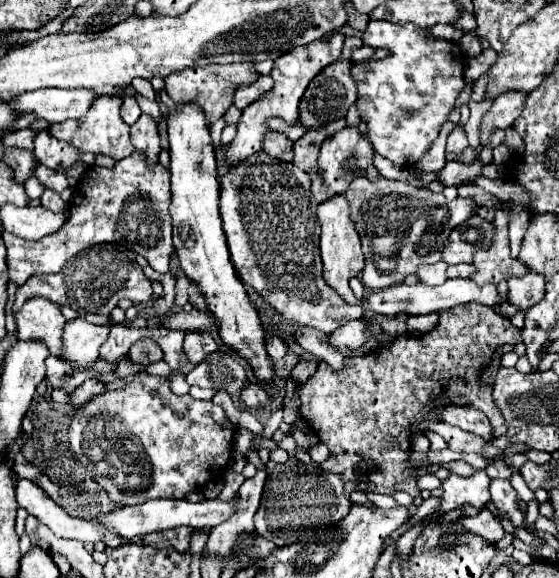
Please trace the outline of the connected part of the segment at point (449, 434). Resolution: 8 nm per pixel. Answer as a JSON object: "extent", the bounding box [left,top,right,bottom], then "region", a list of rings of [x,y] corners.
{"extent":[413,420,489,453],"region":[[[423,420],[415,422],[413,426],[421,430],[431,430],[441,435],[448,447],[456,452],[483,453],[489,445],[481,436],[461,430],[444,422]]]}

